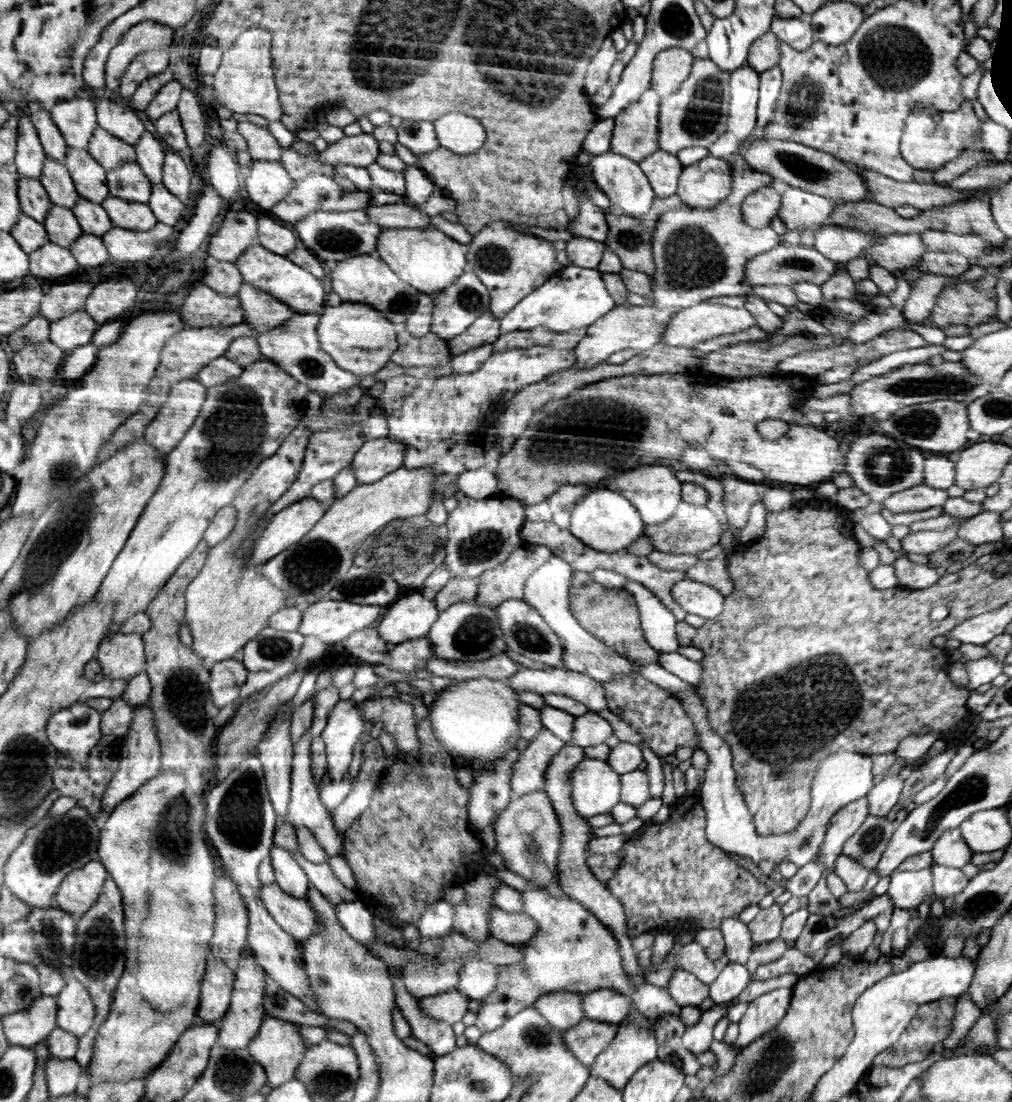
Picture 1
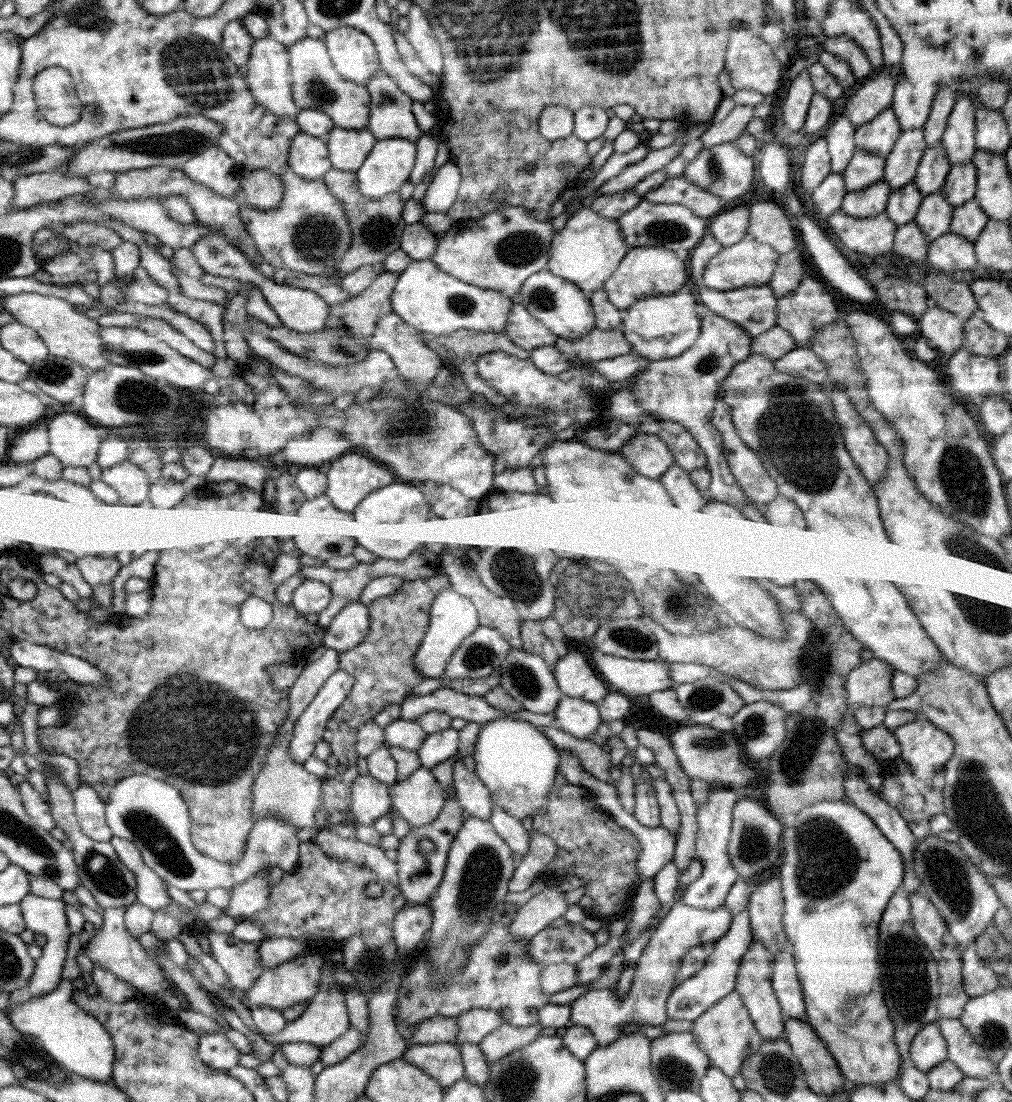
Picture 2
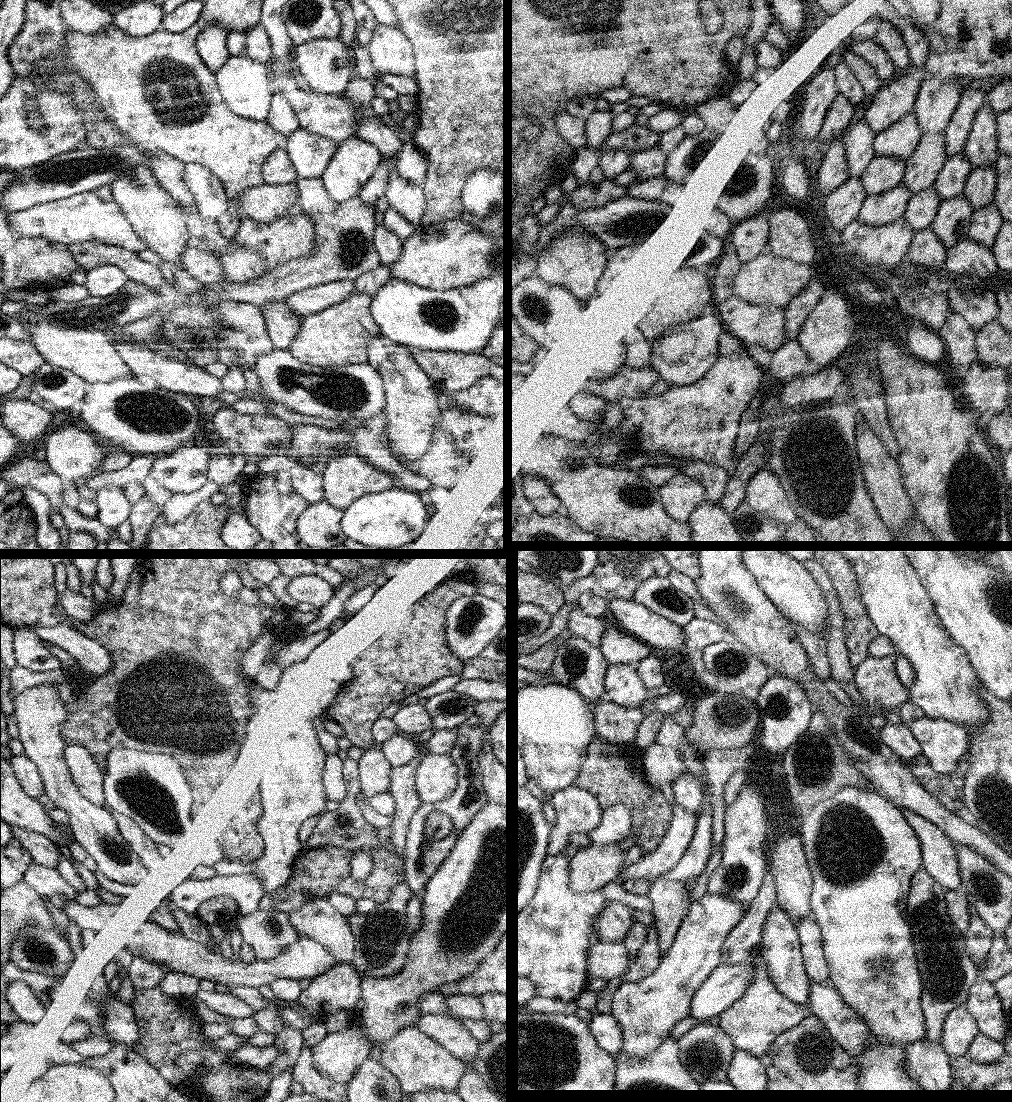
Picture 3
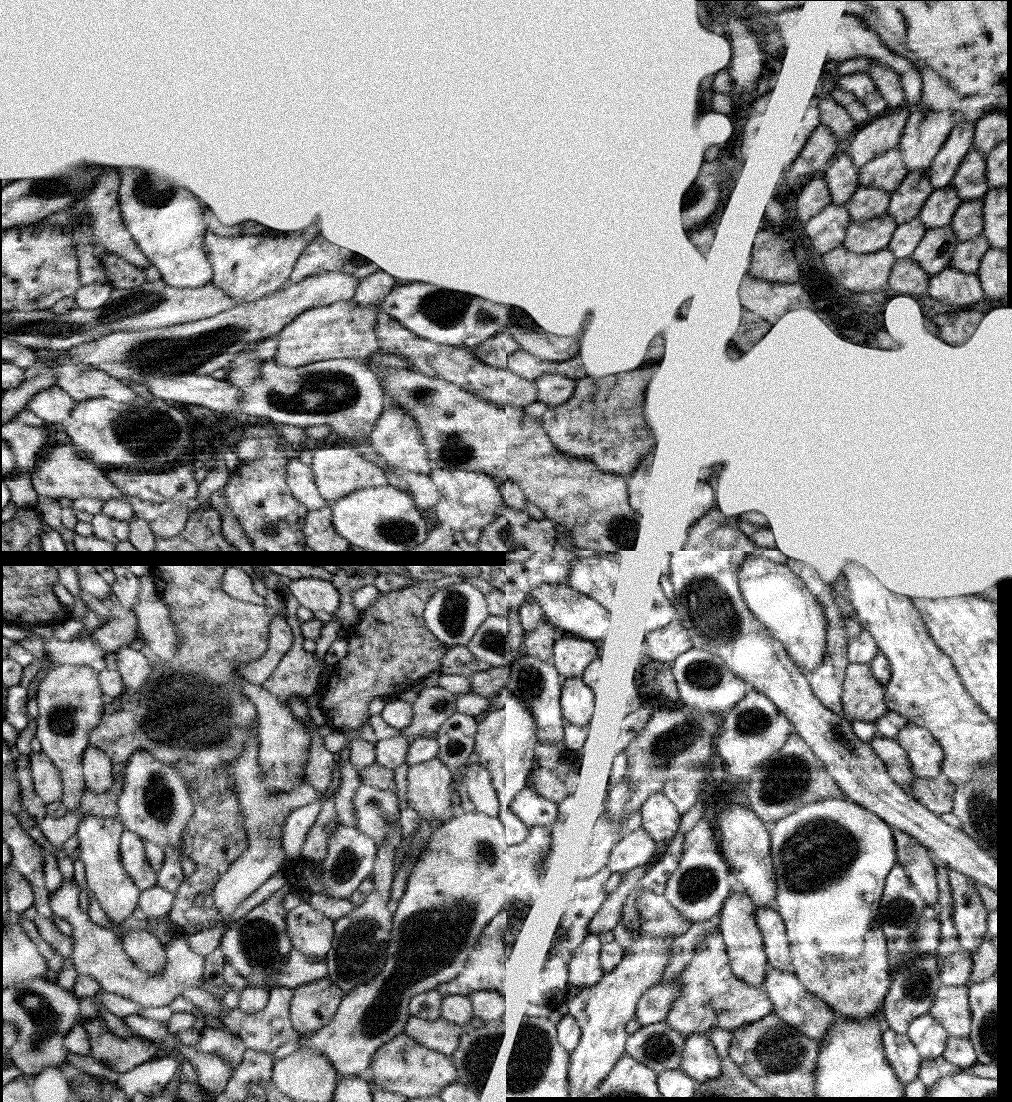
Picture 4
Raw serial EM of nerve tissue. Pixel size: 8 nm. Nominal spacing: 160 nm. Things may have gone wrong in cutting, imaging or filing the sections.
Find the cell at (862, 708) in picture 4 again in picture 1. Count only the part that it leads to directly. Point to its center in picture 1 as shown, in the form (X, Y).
(123, 658)

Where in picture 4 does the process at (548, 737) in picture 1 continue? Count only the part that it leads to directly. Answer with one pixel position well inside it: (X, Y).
(478, 782)

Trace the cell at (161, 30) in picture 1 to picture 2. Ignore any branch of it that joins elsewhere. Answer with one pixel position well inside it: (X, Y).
(846, 18)

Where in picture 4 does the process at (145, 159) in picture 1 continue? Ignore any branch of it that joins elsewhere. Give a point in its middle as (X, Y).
(843, 181)

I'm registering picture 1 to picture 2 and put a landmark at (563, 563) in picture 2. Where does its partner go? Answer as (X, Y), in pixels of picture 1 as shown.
(434, 525)

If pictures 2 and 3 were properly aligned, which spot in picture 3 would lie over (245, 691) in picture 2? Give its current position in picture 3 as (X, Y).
(233, 670)

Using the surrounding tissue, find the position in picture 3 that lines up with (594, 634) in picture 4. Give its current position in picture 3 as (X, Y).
(647, 636)

